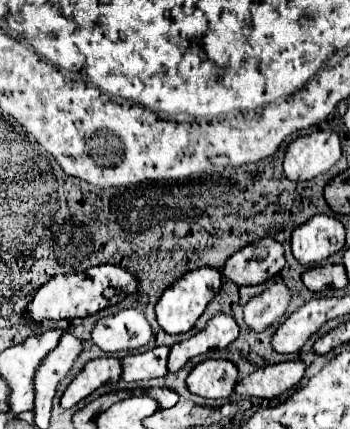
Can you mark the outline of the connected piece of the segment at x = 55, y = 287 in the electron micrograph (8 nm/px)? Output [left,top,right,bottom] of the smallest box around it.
[26,264,138,320]

